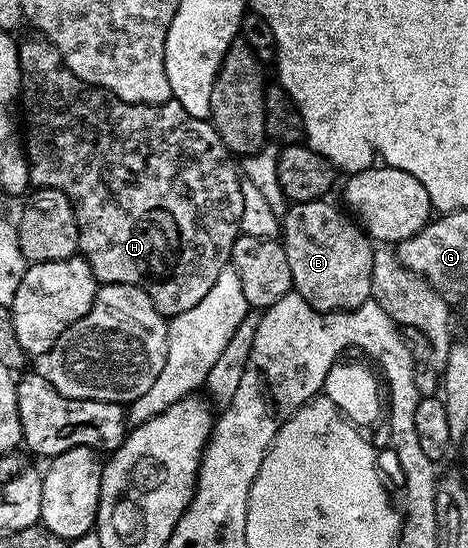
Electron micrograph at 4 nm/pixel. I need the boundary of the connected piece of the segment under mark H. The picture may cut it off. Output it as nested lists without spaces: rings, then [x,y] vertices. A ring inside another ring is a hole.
[[[43,36],[20,39],[17,55],[21,65],[21,97],[23,107],[23,145],[25,157],[29,159],[29,180],[34,187],[50,186],[63,192],[71,200],[75,208],[75,220],[79,224],[79,254],[93,269],[98,283],[114,286],[127,284],[137,286],[155,304],[155,308],[166,319],[174,318],[179,312],[187,312],[187,308],[195,308],[207,292],[211,292],[211,284],[219,280],[219,272],[230,265],[233,257],[233,245],[241,234],[241,217],[243,216],[242,175],[234,155],[223,144],[219,132],[213,127],[212,121],[191,116],[183,104],[176,100],[160,102],[158,106],[148,106],[138,102],[125,102],[110,90],[101,90],[98,86],[88,86],[81,82],[61,61],[61,53]]]

